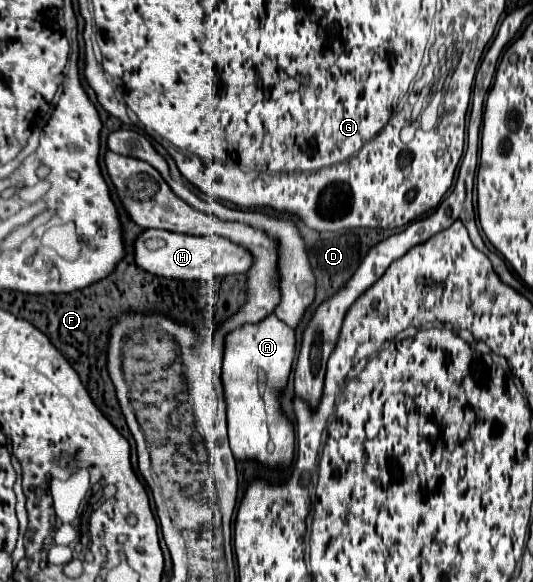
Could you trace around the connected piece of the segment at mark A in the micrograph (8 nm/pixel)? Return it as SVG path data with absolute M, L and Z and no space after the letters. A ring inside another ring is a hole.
M275 314L259 324L245 324L225 340L223 388L227 400L229 442L237 460L255 460L267 468L287 468L295 454L295 426L281 410L279 398L287 386L295 362L295 330ZM257 368L267 372L265 388L259 388Z

